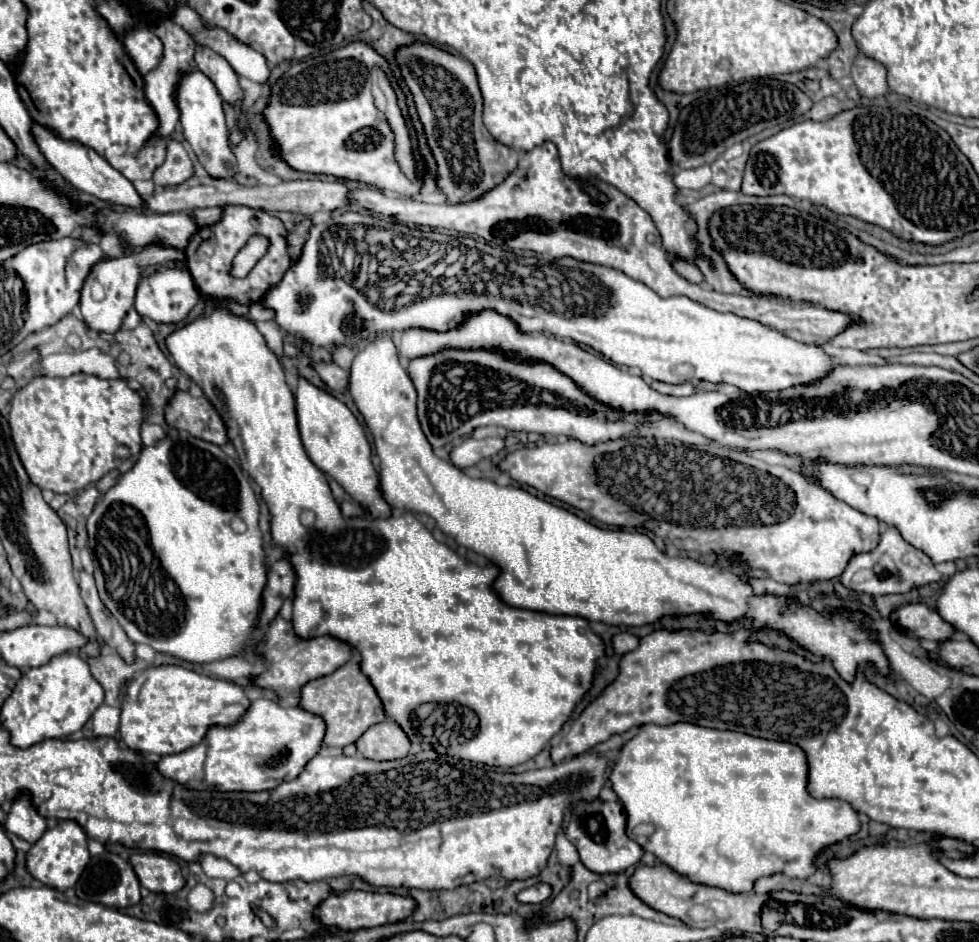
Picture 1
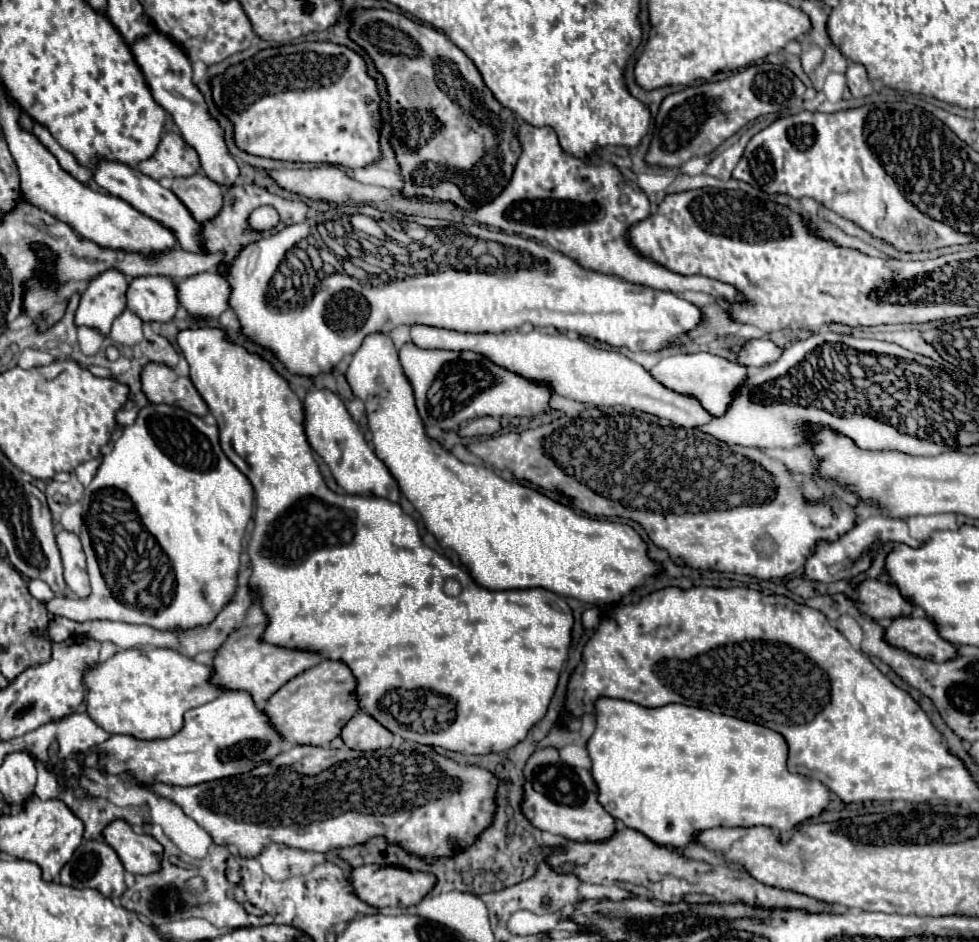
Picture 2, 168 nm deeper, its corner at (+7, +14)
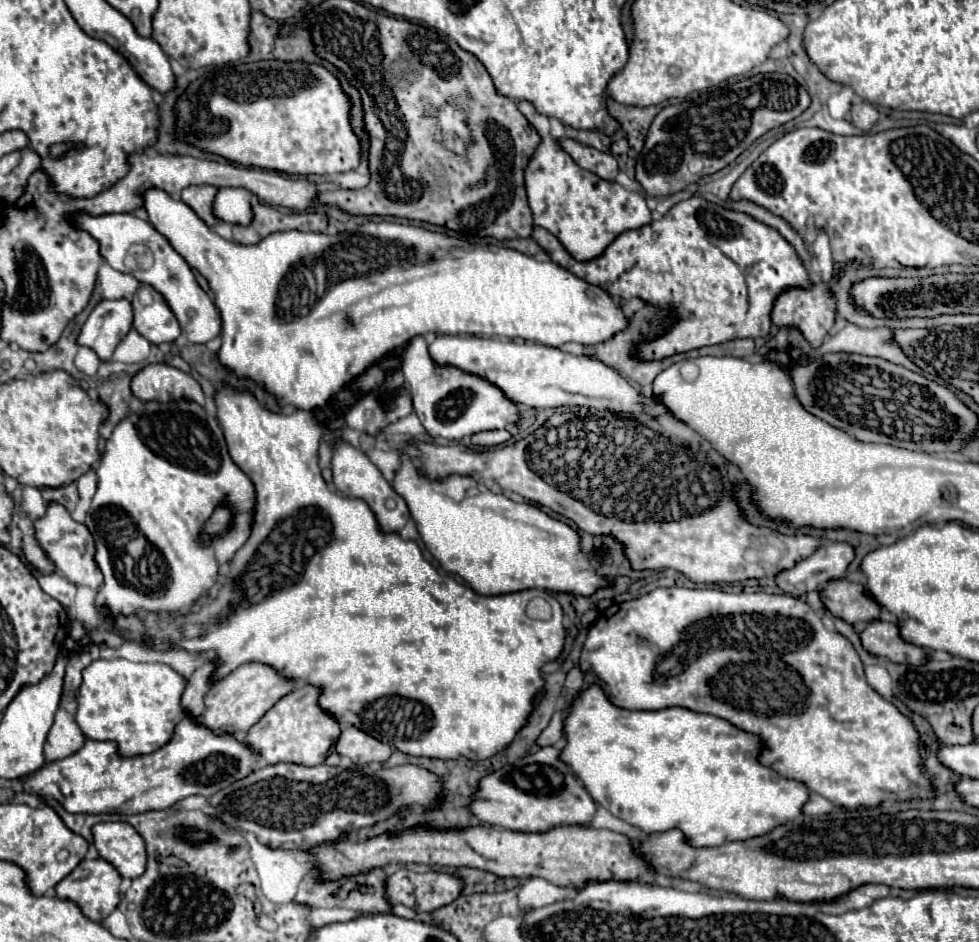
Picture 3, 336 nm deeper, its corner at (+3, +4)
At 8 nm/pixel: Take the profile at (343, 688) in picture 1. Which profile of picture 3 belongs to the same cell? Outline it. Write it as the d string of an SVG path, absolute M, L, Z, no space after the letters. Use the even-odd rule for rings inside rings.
M298 682L292 692L280 698L244 736L244 744L258 752L268 764L292 762L302 766L318 766L326 760L328 750L340 736L338 722L318 708L318 688Z

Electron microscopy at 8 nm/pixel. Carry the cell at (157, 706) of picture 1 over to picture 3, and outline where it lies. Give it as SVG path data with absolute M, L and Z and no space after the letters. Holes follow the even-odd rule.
M126 658L94 660L82 670L74 722L86 738L116 742L120 756L150 754L166 744L174 724L188 716L180 706L182 688L186 688L186 680L166 664L142 664Z

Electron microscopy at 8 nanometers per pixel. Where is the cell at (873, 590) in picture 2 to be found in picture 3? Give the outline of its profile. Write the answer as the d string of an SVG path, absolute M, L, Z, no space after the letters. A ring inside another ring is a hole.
M844 578L830 580L820 598L836 618L846 620L848 624L866 624L870 620L876 620L880 614L880 606L864 594L864 586L848 582Z

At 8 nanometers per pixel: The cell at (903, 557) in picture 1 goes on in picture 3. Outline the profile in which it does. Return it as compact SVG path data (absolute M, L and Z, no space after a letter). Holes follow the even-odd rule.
M826 542L812 556L800 560L788 570L780 570L774 580L780 590L800 596L820 590L826 582L842 578L848 564L854 560L854 548L844 542Z

